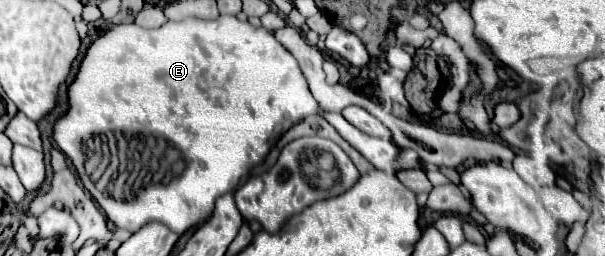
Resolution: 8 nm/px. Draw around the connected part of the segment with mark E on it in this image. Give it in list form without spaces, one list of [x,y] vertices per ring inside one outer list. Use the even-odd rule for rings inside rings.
[[[220,16],[216,20],[200,20],[200,18],[184,18],[180,22],[166,22],[164,26],[160,28],[154,28],[154,30],[146,30],[146,28],[140,28],[138,24],[118,24],[114,28],[110,28],[104,36],[100,36],[86,52],[84,60],[82,60],[82,66],[76,74],[76,80],[72,82],[70,90],[68,90],[68,96],[70,96],[70,110],[68,114],[64,114],[56,126],[54,126],[54,142],[58,144],[58,148],[72,160],[84,188],[94,196],[94,200],[100,204],[100,208],[106,212],[108,220],[114,222],[116,226],[128,230],[128,232],[136,232],[140,226],[152,222],[152,220],[158,220],[162,224],[166,224],[170,230],[182,234],[184,230],[188,230],[190,226],[196,226],[196,224],[202,224],[204,220],[208,220],[208,216],[212,216],[212,208],[214,208],[214,202],[216,198],[220,198],[222,194],[228,194],[232,190],[238,188],[242,176],[248,176],[256,166],[260,166],[266,156],[270,154],[270,150],[276,146],[276,142],[280,140],[280,136],[292,128],[294,124],[298,124],[300,120],[304,120],[306,116],[310,114],[316,114],[318,112],[318,106],[316,106],[316,100],[312,98],[310,90],[308,90],[308,84],[304,80],[304,74],[300,72],[300,66],[296,62],[296,58],[292,58],[292,54],[274,38],[274,34],[270,34],[266,28],[254,28],[252,24],[248,22],[240,22],[236,16]],[[100,130],[112,130],[112,132],[132,132],[132,134],[152,134],[156,140],[158,140],[158,146],[156,146],[156,154],[154,154],[154,160],[146,160],[146,164],[156,164],[156,168],[152,170],[152,176],[146,178],[148,182],[142,180],[142,188],[136,192],[136,194],[128,194],[126,198],[116,198],[112,194],[106,194],[106,192],[100,192],[94,182],[90,180],[90,176],[86,174],[86,168],[84,168],[84,152],[82,152],[82,146],[88,138],[94,138],[100,134]]]

